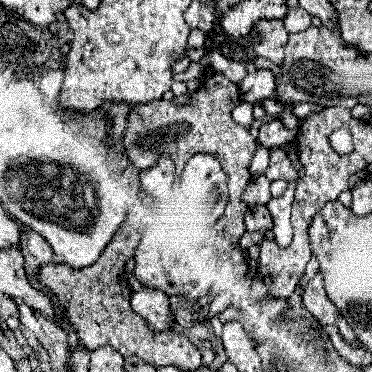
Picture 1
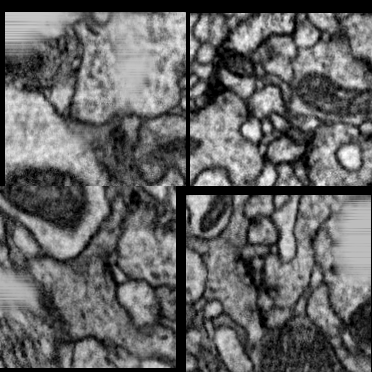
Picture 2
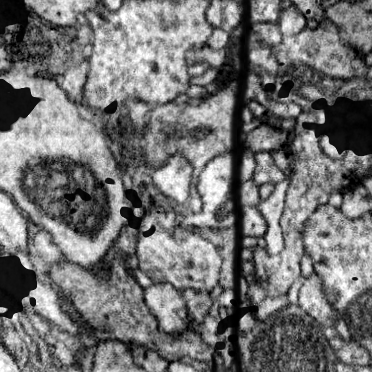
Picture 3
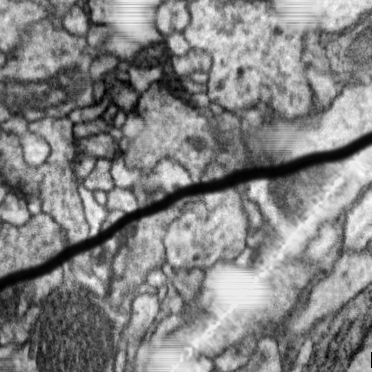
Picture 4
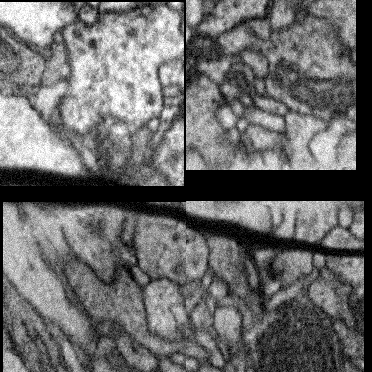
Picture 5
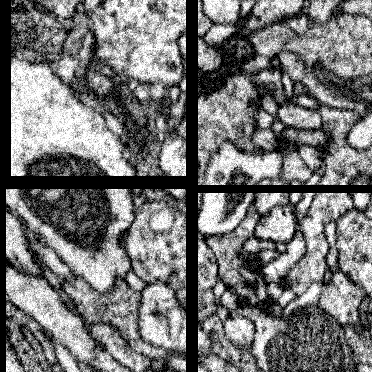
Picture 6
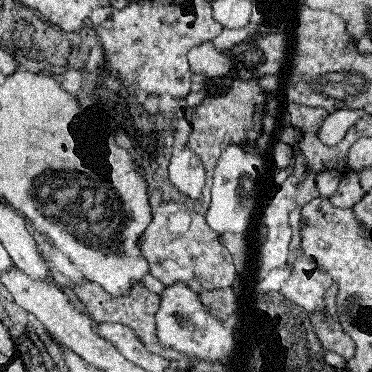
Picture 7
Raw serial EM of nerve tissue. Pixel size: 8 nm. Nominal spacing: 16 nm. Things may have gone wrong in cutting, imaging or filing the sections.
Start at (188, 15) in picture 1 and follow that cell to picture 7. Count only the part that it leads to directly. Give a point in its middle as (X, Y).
(233, 11)

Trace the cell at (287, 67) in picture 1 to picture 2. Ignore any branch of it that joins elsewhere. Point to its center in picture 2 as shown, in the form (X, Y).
(331, 83)

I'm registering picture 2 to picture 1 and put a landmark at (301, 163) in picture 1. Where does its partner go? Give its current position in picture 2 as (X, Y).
(309, 179)

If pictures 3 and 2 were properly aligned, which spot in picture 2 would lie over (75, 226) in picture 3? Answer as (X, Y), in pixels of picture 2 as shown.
(54, 222)

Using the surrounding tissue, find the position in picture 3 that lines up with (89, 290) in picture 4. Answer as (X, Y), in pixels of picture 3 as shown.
(272, 312)

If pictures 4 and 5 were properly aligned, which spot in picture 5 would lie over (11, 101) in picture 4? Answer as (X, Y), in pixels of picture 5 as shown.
(345, 101)

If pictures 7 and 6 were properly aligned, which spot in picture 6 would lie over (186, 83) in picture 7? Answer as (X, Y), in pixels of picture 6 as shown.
(178, 69)

